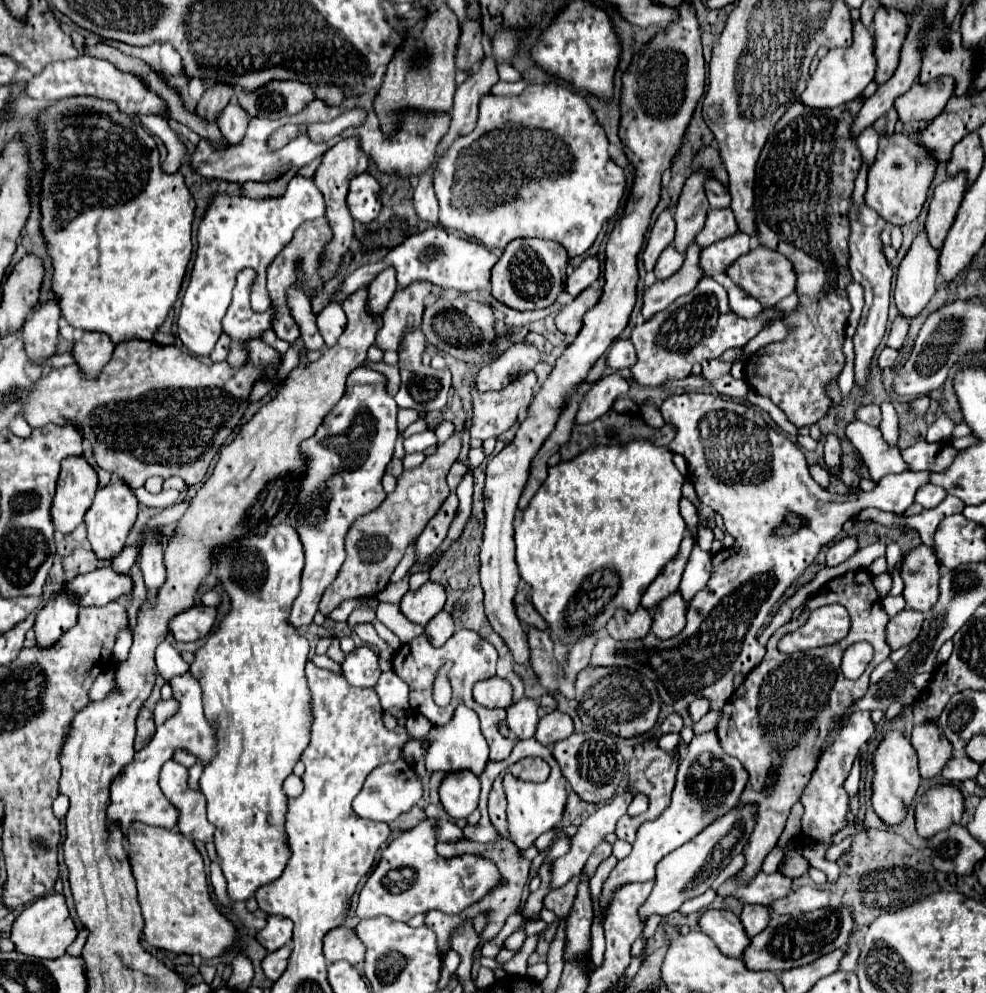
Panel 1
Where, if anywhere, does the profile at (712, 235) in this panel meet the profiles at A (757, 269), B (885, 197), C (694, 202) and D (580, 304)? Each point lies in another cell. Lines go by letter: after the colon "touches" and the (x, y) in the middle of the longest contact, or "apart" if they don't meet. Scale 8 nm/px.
A: apart
B: apart
C: touches (703, 226)
D: apart

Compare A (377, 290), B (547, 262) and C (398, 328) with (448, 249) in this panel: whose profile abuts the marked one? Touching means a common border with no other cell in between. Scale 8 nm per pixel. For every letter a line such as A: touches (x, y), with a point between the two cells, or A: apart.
A: touches (381, 272)
B: touches (490, 272)
C: touches (417, 280)

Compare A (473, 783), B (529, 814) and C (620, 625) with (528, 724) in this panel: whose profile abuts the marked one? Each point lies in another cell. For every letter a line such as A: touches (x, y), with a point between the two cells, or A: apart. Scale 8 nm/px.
A: apart
B: touches (523, 739)
C: apart

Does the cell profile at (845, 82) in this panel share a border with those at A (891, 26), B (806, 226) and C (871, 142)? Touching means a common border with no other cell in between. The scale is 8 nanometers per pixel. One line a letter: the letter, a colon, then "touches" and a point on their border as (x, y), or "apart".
A: touches (873, 53)
B: touches (826, 109)
C: apart

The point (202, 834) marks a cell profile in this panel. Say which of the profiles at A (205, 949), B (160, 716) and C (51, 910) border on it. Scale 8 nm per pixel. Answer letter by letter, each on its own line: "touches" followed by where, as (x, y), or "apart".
A: touches (184, 836)
B: apart
C: apart

